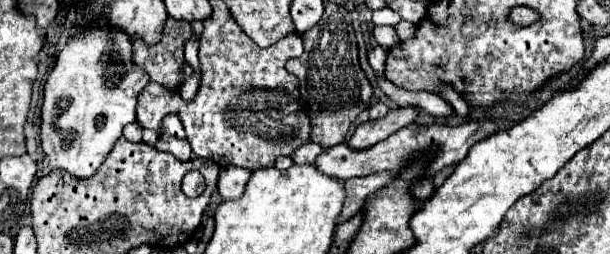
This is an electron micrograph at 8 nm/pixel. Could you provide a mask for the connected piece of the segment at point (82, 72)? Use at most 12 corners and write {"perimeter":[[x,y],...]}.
{"perimeter":[[106,26],[58,52],[40,110],[50,170],[92,176],[148,80]]}

